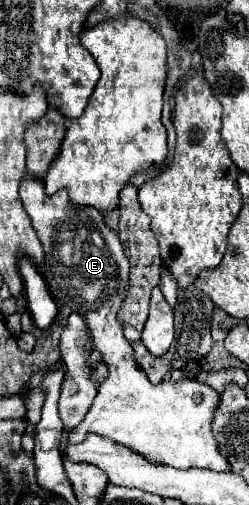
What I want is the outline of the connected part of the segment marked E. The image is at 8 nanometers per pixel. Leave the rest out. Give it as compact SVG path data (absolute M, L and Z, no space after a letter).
M27 175L21 181L21 201L31 217L33 229L43 243L45 249L45 265L39 269L41 277L45 279L53 299L59 303L71 305L73 311L79 311L81 317L89 323L91 335L93 335L93 345L103 353L103 363L109 367L109 377L101 383L99 393L95 397L93 407L89 409L87 417L67 433L67 443L79 443L85 441L87 435L95 433L101 437L111 439L115 445L127 447L133 453L139 453L147 457L149 461L155 461L157 465L169 465L177 469L211 469L211 471L231 471L231 465L227 465L227 459L223 457L221 449L217 447L215 435L213 435L213 419L215 419L215 409L219 407L219 393L211 389L205 383L191 381L191 379L181 379L181 381L171 381L169 377L161 381L159 385L153 385L147 375L137 367L135 357L133 357L133 347L131 343L123 337L123 325L117 319L117 311L121 309L123 295L127 293L127 283L129 283L129 261L123 253L119 237L105 225L103 215L95 207L79 207L75 209L69 203L67 191L61 189L55 195L45 195L43 191L43 181L33 179Z

